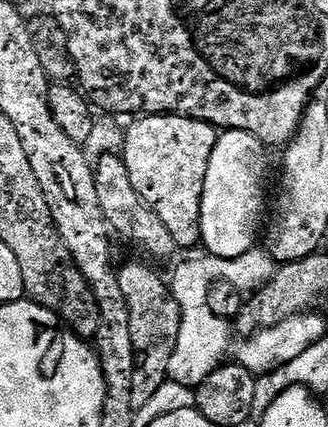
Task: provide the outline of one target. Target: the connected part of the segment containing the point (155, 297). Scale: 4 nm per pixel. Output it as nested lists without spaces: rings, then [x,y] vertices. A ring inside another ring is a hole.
[[[125,264],[117,268],[117,281],[119,290],[123,290],[123,298],[127,302],[127,314],[131,314],[131,343],[135,346],[135,374],[131,381],[131,406],[138,409],[146,405],[159,386],[163,386],[169,380],[168,366],[171,354],[175,351],[181,324],[179,302],[172,296],[170,285],[153,268],[145,264]]]

